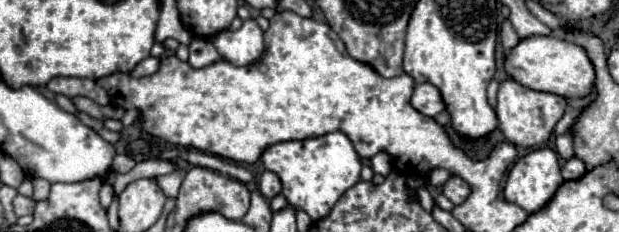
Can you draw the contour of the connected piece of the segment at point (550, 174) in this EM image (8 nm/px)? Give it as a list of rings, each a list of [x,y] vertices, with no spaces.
[[[537,149],[537,151],[531,151],[529,155],[521,157],[513,165],[513,169],[509,171],[503,193],[505,193],[505,199],[509,203],[519,205],[527,213],[533,213],[533,211],[539,211],[545,203],[549,203],[549,199],[555,195],[555,191],[559,189],[561,183],[563,183],[563,177],[561,177],[561,171],[559,171],[559,159],[557,159],[555,151]]]

